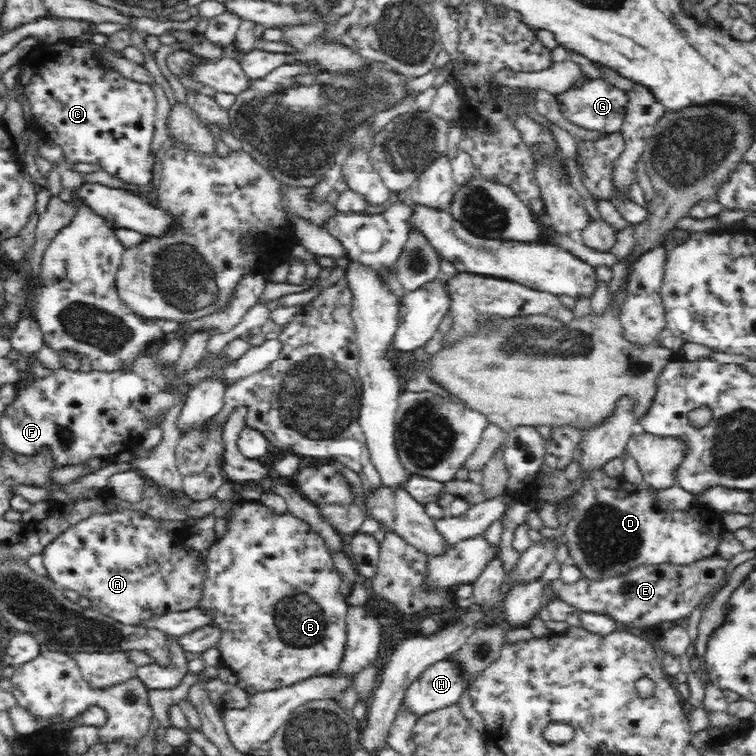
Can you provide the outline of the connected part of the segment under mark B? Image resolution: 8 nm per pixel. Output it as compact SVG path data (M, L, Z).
M212 495L199 501L193 501L192 508L187 510L186 516L185 525L189 525L190 521L194 521L195 524L196 521L202 520L202 518L206 518L206 516L212 516L212 518L216 518L216 520L226 520L224 536L218 539L215 544L206 551L206 576L203 578L200 598L198 598L196 607L202 611L206 611L206 615L210 617L209 625L221 631L221 637L216 647L219 649L222 657L223 664L221 667L228 668L228 670L236 676L234 686L238 686L238 688L242 688L244 691L246 691L247 688L252 688L258 693L274 691L285 688L286 686L293 686L307 679L329 675L329 672L333 671L342 660L347 637L347 604L341 594L338 593L341 577L337 572L331 553L326 547L322 536L319 536L317 532L308 528L308 525L302 522L296 515L289 512L278 514L278 512L270 510L268 506L264 506L257 498L252 496L244 496L240 502L230 502L230 499L220 500L220 498Z

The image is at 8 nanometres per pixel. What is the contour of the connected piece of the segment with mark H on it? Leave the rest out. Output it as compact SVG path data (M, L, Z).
M447 659L438 661L423 670L408 686L401 708L419 717L453 705L468 688L457 664Z

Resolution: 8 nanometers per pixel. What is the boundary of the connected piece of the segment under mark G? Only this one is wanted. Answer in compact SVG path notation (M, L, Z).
M601 78L590 80L581 88L568 90L558 99L561 112L568 121L578 127L606 135L619 132L622 128L627 116L628 102L629 97L626 91L618 90L616 86L608 84Z

